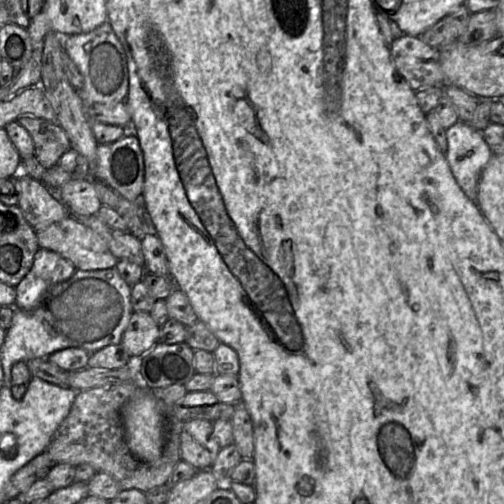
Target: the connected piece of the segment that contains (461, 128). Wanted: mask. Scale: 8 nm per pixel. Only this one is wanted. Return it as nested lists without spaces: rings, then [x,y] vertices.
[[[457,121],[446,130],[446,160],[457,184],[475,201],[481,172],[493,155],[482,132]]]

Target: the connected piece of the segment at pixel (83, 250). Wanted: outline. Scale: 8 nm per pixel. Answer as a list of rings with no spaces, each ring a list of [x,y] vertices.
[[[68,216],[45,229],[36,231],[39,248],[51,250],[71,262],[78,270],[101,270],[113,268],[118,259],[111,253],[104,239],[81,220]]]

